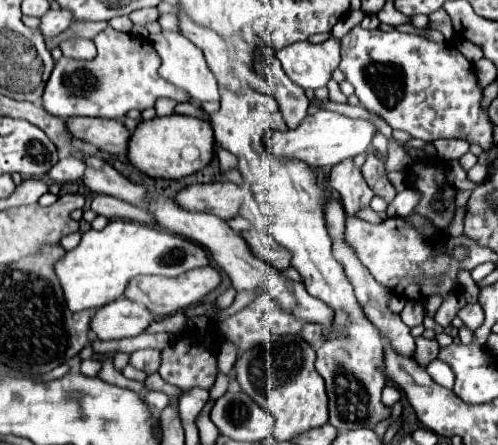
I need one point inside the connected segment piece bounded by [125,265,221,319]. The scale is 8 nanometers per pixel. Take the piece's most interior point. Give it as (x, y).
(164, 297)

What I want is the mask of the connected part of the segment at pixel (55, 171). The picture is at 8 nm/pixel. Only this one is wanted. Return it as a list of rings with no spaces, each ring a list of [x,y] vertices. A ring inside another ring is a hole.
[[[65,157],[61,159],[47,175],[53,183],[69,183],[69,181],[77,181],[83,177],[83,171],[85,171],[85,163],[79,159],[79,157]]]

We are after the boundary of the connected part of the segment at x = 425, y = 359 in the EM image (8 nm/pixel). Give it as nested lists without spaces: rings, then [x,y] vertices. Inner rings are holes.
[[[417,337],[415,339],[415,361],[419,363],[419,365],[423,365],[423,367],[427,367],[429,363],[431,363],[431,347],[433,347],[433,359],[437,359],[437,355],[439,355],[439,343],[433,339],[433,341],[429,341],[429,339],[425,339],[425,337]]]

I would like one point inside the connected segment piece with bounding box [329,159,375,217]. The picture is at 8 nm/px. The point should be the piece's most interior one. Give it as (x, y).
(345, 179)

